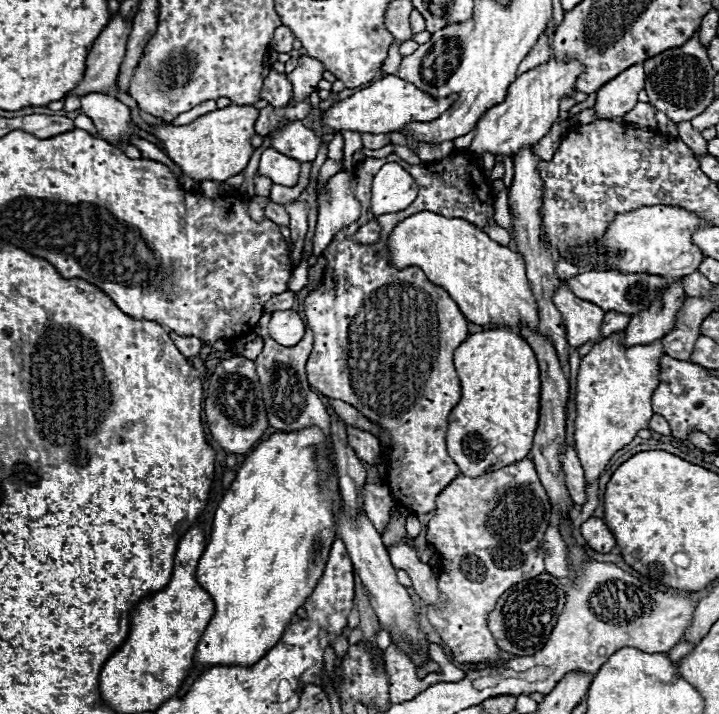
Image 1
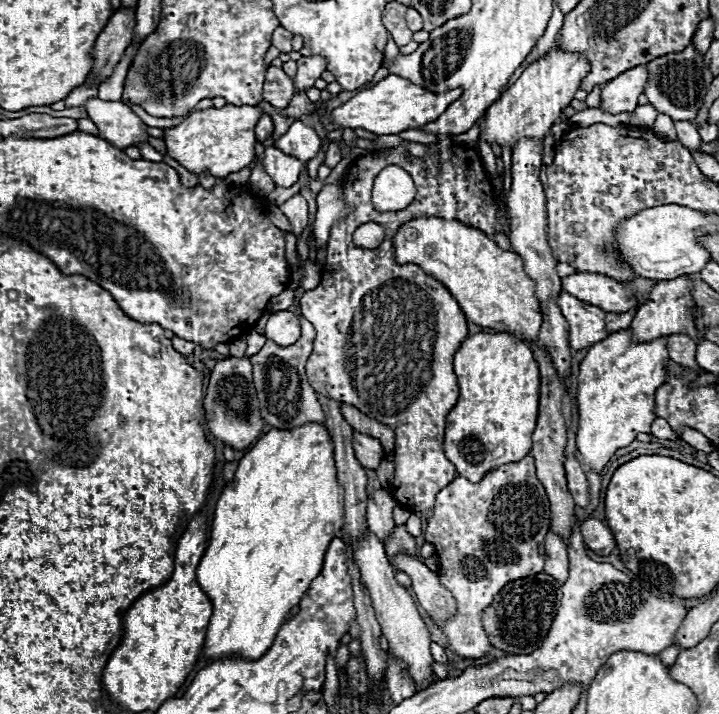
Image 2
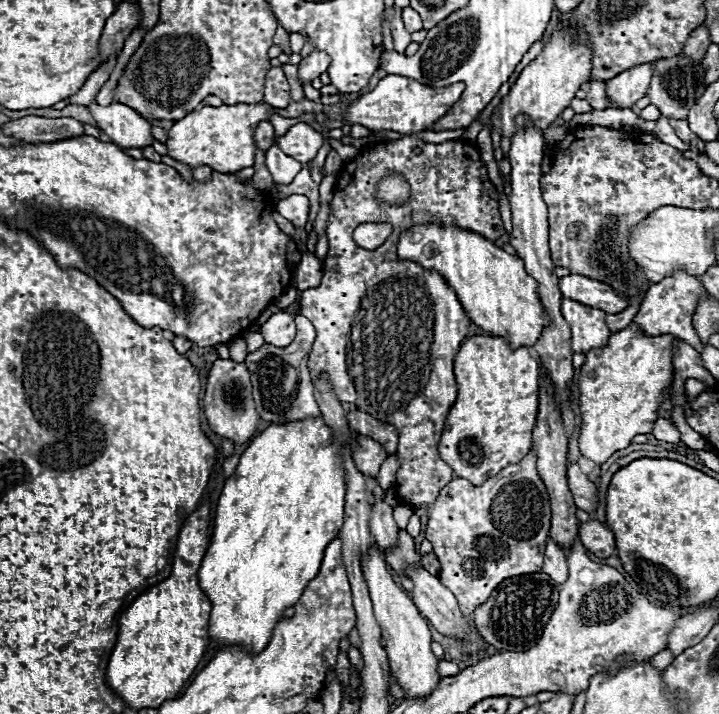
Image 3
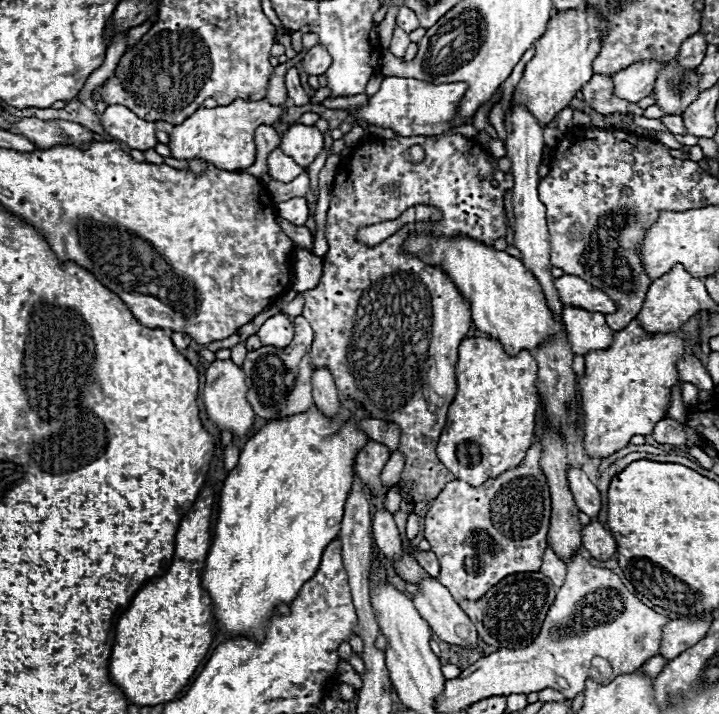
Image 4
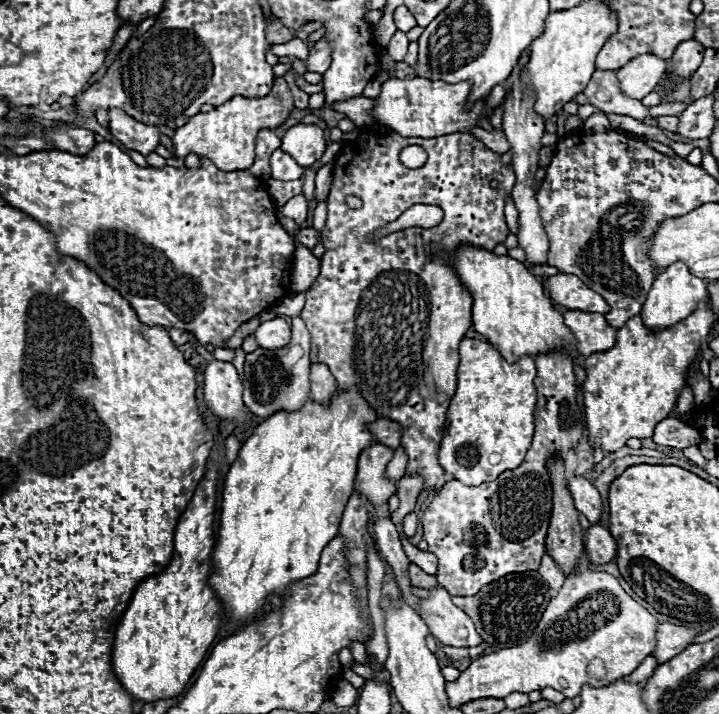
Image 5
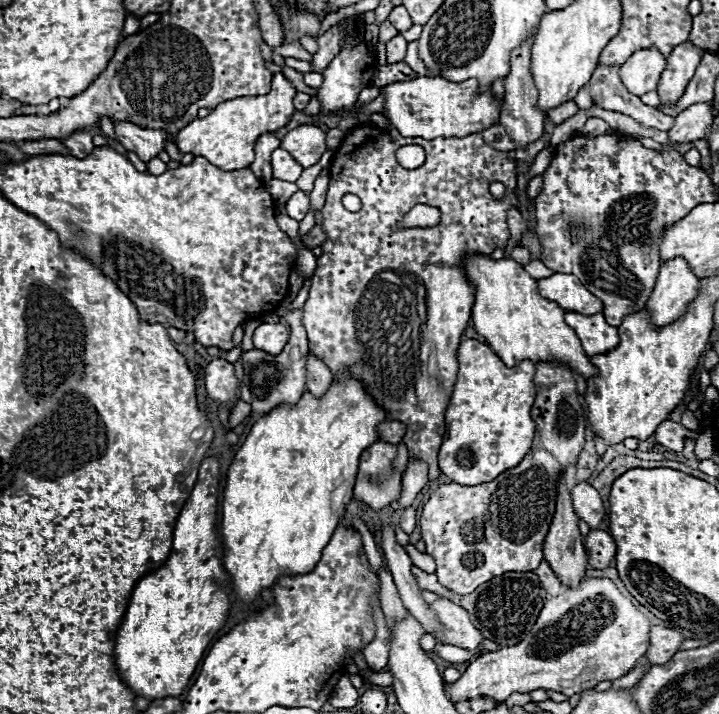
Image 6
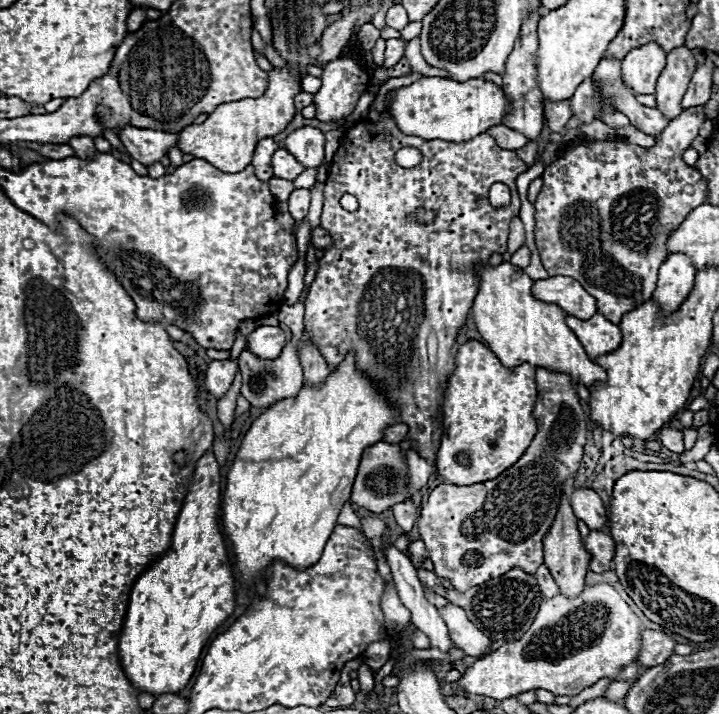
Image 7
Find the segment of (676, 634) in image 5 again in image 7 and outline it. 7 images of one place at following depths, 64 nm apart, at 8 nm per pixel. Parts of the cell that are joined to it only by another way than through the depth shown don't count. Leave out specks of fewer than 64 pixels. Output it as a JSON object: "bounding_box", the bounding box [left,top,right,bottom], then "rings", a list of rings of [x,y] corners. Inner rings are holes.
{"bounding_box":[636,630,676,668],"rings":[[[644,630],[642,632],[642,648],[638,652],[636,662],[644,668],[664,664],[668,656],[672,656],[676,640],[672,634],[658,632],[658,630]]]}

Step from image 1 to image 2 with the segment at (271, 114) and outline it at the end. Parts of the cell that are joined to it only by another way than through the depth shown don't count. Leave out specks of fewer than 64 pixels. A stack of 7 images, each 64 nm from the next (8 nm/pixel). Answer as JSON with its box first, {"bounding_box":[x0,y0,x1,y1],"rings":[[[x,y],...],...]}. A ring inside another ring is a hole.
{"bounding_box":[256,114,274,144],"rings":[[[264,114],[264,116],[260,118],[260,122],[256,124],[256,140],[258,140],[260,144],[264,144],[264,142],[272,136],[272,130],[274,130],[272,118],[270,118],[268,114]]]}

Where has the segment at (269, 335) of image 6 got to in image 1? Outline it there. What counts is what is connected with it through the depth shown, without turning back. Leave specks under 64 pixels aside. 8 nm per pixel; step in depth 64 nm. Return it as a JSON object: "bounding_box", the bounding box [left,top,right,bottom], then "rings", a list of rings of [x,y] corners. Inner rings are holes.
{"bounding_box":[268,310,304,346],"rings":[[[276,310],[270,318],[268,332],[282,346],[296,346],[304,336],[304,320],[294,310]]]}

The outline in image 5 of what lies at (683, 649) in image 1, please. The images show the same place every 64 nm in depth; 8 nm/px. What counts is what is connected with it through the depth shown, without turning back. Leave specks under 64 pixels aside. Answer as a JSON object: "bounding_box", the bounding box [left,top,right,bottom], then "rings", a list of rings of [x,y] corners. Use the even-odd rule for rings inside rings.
{"bounding_box":[622,656,656,684],"rings":[[[648,656],[630,676],[626,676],[626,678],[622,678],[624,682],[632,682],[632,684],[638,684],[638,682],[644,682],[644,680],[648,680],[648,676],[652,676],[652,672],[656,670],[656,660],[652,658],[652,656]]]}

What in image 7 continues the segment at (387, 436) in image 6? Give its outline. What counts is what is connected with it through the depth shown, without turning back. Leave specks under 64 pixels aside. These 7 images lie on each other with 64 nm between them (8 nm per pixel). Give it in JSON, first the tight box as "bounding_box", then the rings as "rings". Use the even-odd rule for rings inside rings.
{"bounding_box":[384,422,408,444],"rings":[[[400,422],[384,430],[384,440],[388,440],[388,444],[400,444],[406,438],[406,434],[408,434],[408,426]]]}

